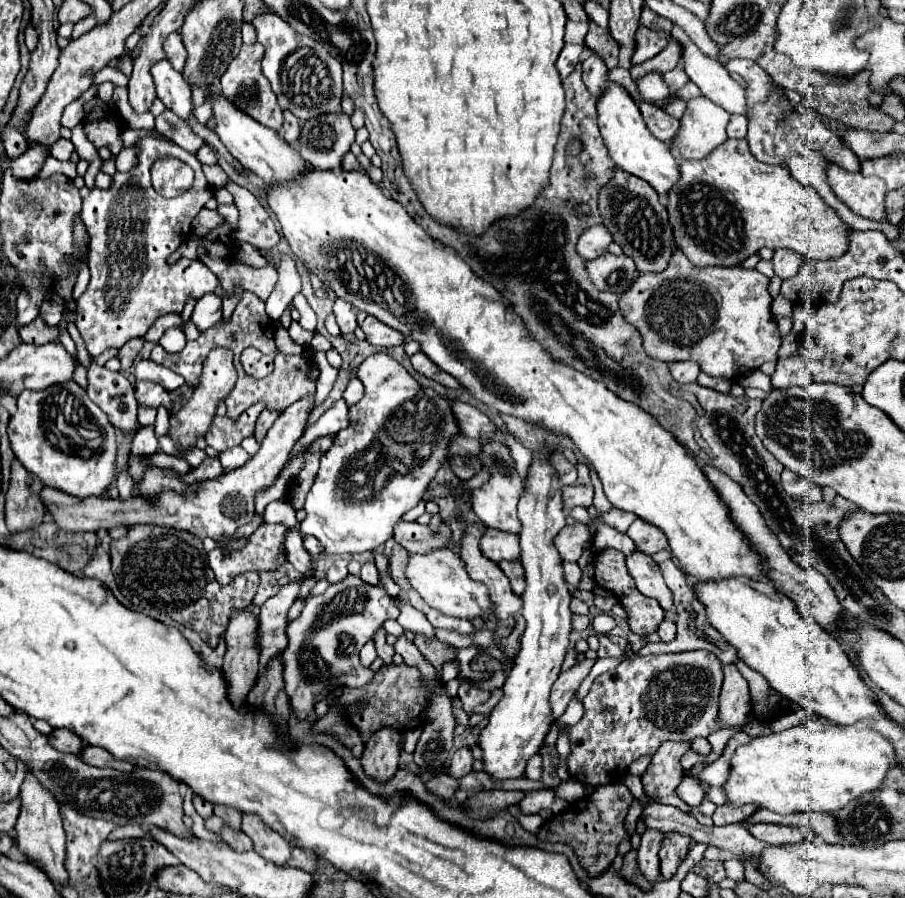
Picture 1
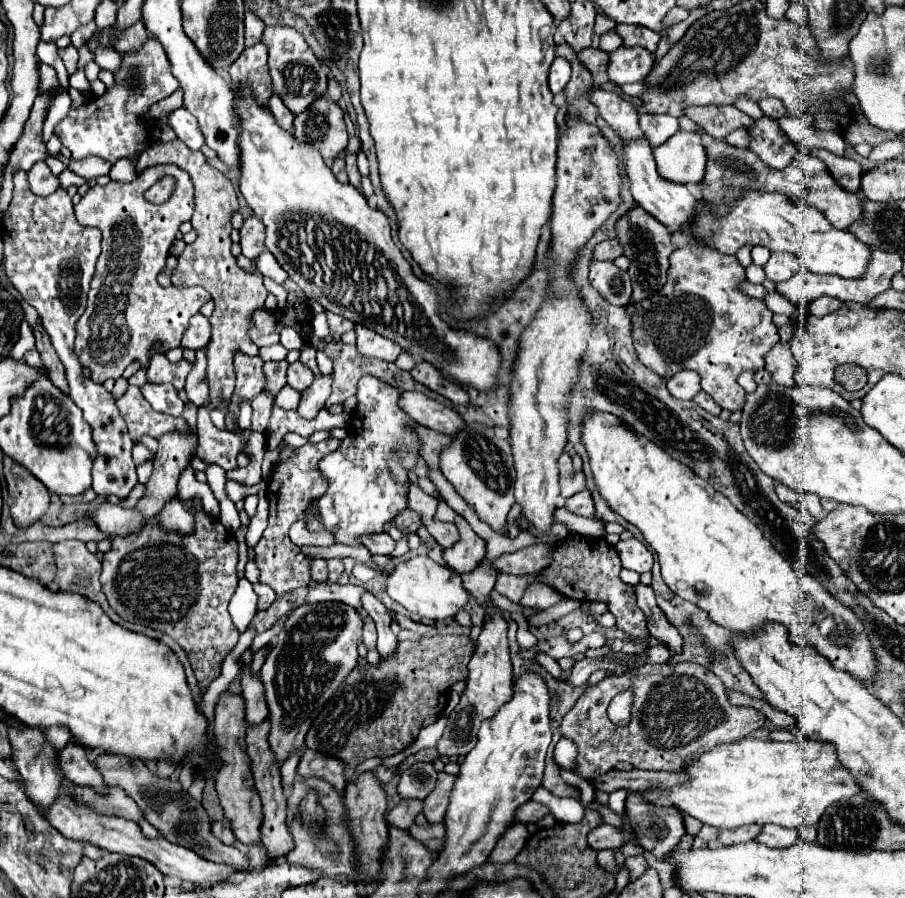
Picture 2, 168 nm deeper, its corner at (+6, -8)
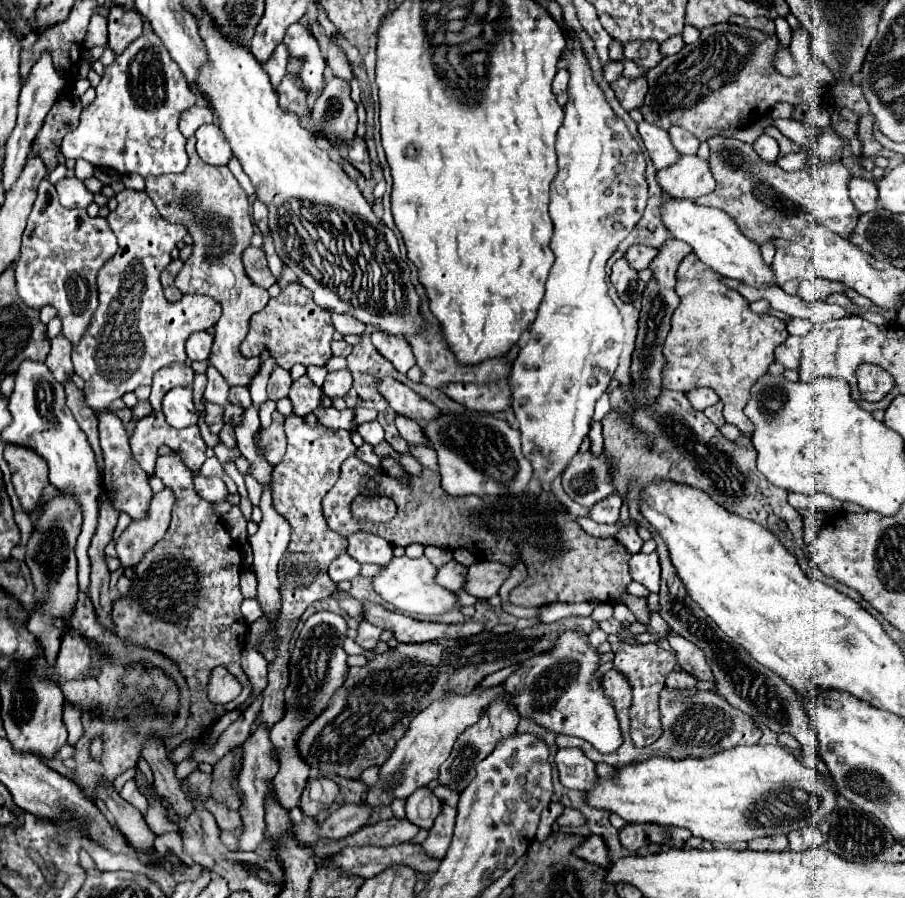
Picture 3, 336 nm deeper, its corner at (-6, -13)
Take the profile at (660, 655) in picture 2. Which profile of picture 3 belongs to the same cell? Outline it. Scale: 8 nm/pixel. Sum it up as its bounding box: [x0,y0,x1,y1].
[666,670,698,688]

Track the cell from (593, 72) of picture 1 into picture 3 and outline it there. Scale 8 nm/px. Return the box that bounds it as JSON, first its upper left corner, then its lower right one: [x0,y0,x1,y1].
[638,120,678,170]

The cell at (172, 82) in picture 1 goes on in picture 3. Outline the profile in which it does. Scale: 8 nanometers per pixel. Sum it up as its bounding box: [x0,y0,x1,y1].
[196,124,232,164]

